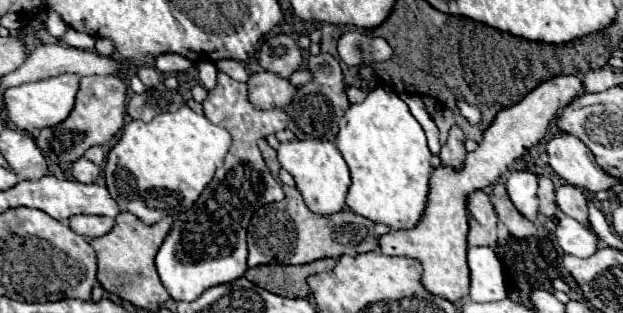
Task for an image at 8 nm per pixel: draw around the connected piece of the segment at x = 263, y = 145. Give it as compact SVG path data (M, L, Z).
M261 140L261 142L257 142L259 144L259 150L261 150L261 154L263 154L263 158L265 158L265 164L269 166L269 170L277 176L277 172L279 172L279 162L277 162L277 152L265 142L265 140Z

